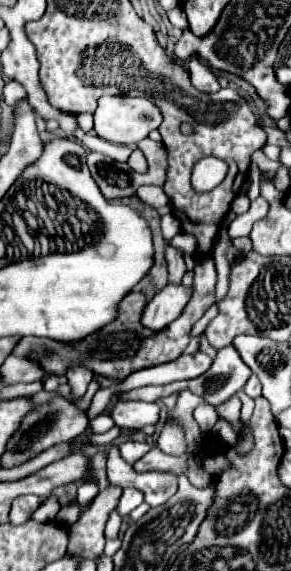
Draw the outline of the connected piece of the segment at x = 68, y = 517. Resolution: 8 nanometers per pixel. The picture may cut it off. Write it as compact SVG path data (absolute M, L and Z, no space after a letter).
M62 506L62 510L56 516L56 522L64 524L64 526L72 526L80 516L80 508L78 506Z

